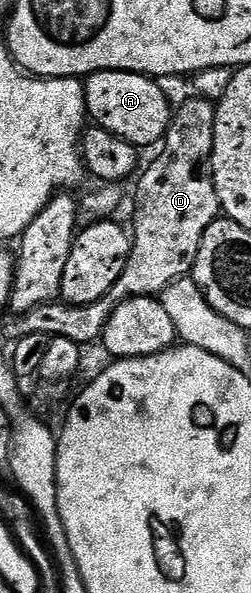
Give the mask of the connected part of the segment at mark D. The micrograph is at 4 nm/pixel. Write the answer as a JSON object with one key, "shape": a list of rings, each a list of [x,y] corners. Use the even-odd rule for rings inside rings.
{"shape":[[[195,97],[177,106],[172,112],[172,123],[165,133],[160,156],[139,176],[140,184],[136,187],[136,212],[132,215],[130,238],[132,248],[128,254],[128,263],[124,272],[114,281],[114,285],[97,303],[72,307],[63,301],[38,305],[26,314],[19,316],[18,329],[20,335],[46,335],[49,339],[66,337],[66,341],[74,341],[87,345],[101,338],[106,321],[110,321],[110,313],[122,301],[142,297],[143,295],[159,296],[171,283],[191,276],[192,266],[198,257],[198,249],[202,245],[202,237],[206,229],[221,214],[220,202],[216,186],[212,180],[212,150],[214,149],[214,125],[216,124],[216,103],[209,99]]]}

